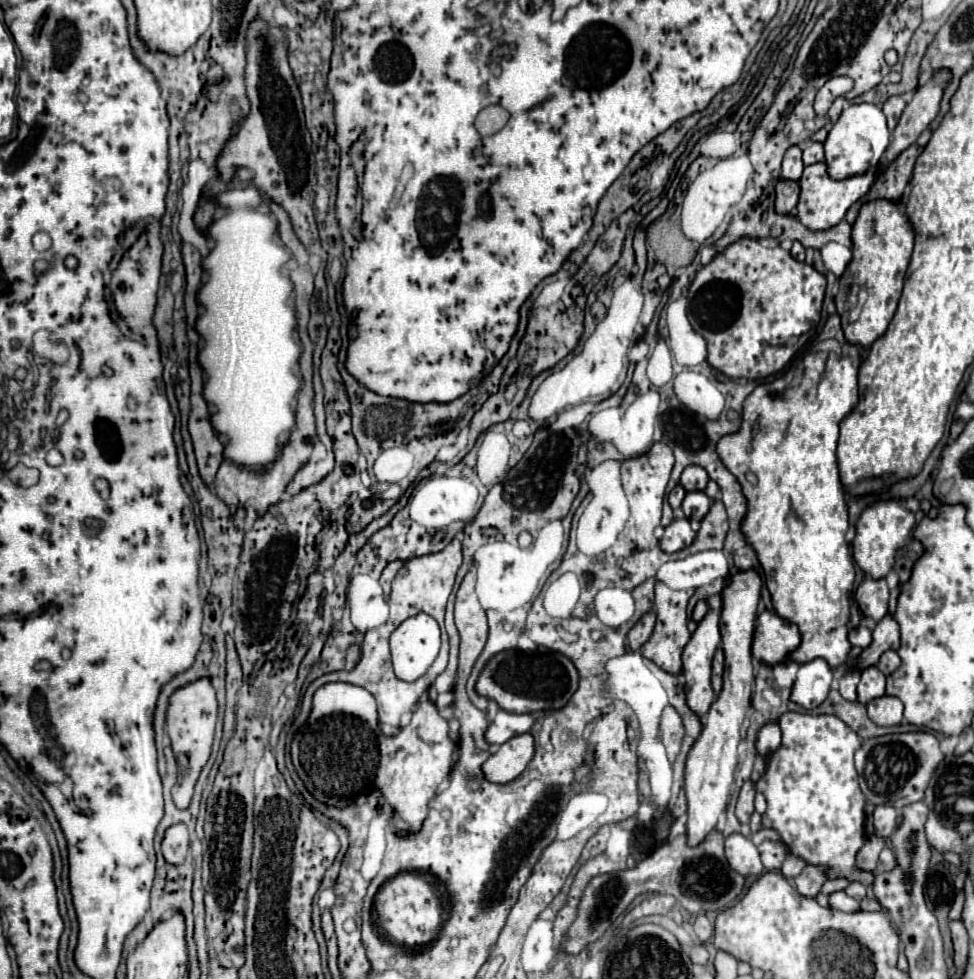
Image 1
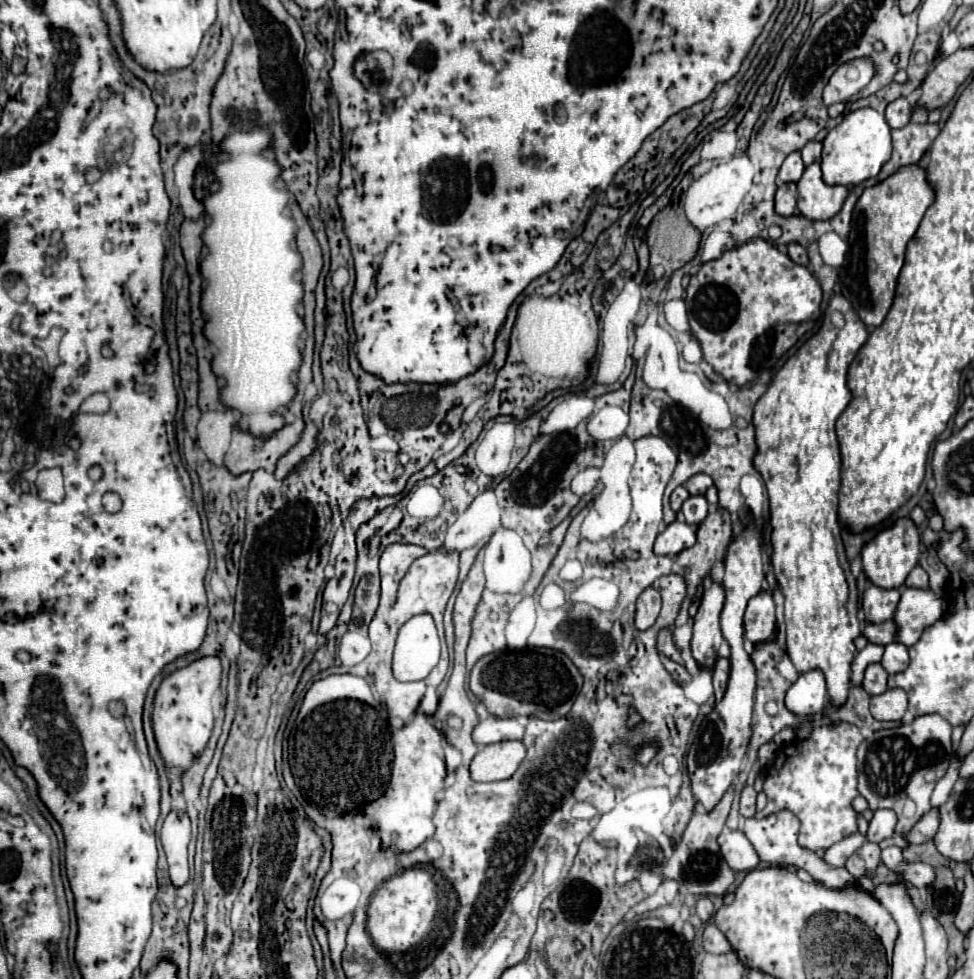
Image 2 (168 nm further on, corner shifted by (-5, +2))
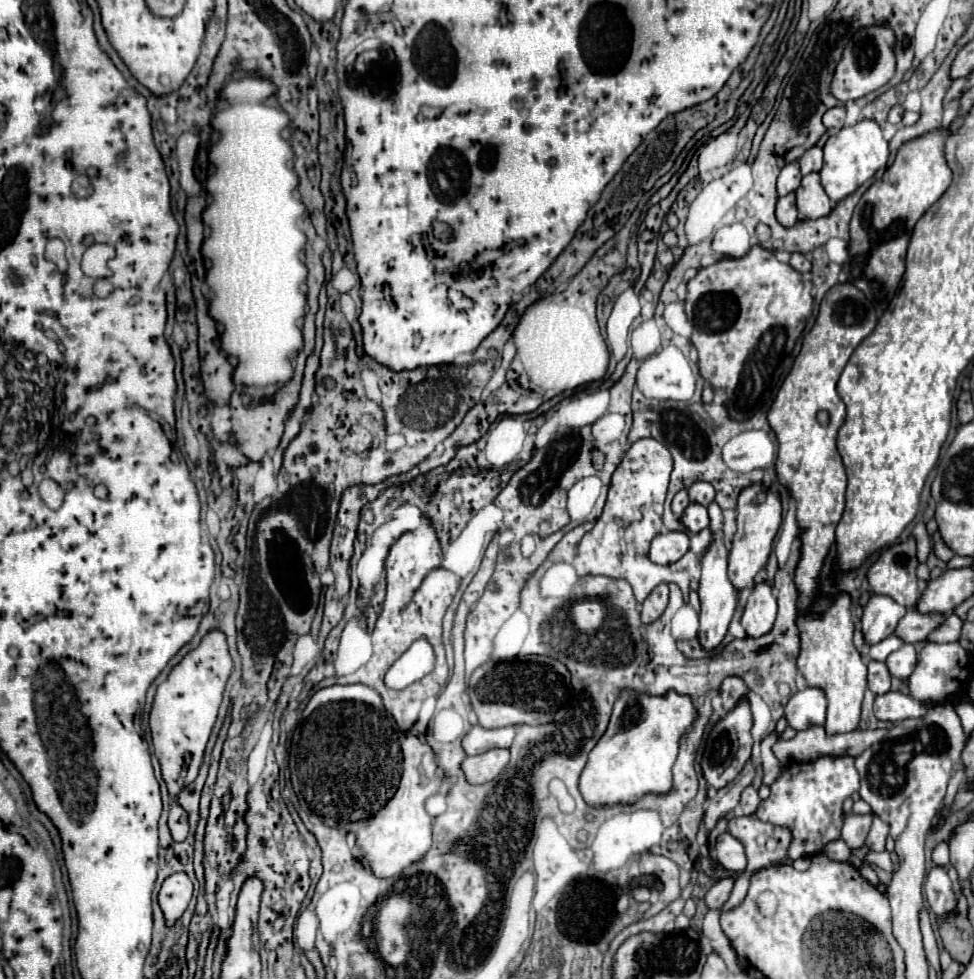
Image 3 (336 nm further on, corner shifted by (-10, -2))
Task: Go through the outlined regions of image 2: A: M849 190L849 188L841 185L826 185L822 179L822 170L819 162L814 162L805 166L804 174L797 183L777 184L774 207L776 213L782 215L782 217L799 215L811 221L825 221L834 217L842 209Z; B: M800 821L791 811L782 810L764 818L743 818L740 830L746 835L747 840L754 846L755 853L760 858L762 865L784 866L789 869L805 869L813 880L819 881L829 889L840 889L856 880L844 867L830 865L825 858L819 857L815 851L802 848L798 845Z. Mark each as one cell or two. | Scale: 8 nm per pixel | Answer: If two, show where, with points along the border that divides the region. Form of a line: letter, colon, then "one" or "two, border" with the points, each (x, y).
A: two, border (797, 183), (796, 209), (798, 214)
B: one

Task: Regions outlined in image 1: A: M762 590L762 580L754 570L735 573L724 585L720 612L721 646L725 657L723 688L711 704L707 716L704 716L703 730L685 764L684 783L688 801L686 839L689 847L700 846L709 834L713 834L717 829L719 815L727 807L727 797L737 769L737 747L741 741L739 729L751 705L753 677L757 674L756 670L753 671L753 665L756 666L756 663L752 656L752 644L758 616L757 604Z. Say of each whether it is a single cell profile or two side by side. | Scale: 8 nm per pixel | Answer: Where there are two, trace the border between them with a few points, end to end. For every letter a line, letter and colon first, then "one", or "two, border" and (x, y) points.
A: one

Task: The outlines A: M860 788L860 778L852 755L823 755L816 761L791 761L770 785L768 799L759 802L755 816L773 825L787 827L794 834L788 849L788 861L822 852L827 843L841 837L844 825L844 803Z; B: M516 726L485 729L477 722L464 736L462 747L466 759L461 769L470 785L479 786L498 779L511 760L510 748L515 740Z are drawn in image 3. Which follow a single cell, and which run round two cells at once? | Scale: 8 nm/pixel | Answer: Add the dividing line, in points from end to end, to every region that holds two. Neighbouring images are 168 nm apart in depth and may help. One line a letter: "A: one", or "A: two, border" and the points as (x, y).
A: one
B: two, border (509, 748), (491, 748), (479, 754), (466, 756)

